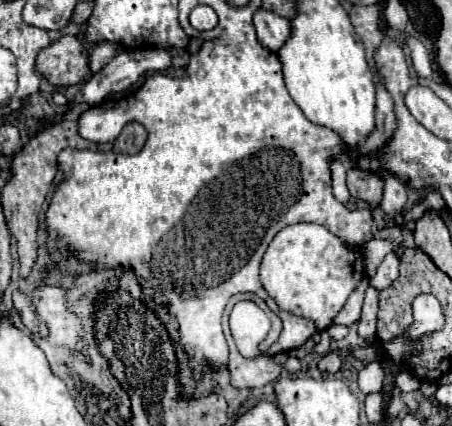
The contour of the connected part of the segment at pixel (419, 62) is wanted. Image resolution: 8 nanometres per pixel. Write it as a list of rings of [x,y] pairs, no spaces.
[[[407,37],[407,47],[409,47],[409,59],[411,59],[411,65],[415,69],[415,73],[419,77],[431,77],[431,61],[429,61],[429,53],[427,49],[421,45],[419,39],[413,39],[413,37]]]

